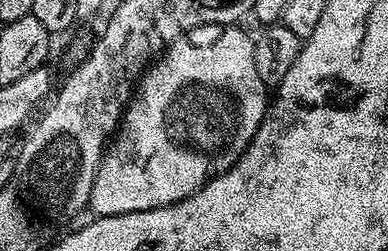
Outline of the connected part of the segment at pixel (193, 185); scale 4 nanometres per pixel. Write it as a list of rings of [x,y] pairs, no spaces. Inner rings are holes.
[[[221,29],[220,35],[205,46],[177,40],[144,71],[114,137],[100,158],[88,201],[88,210],[93,215],[105,218],[181,202],[201,190],[211,178],[227,172],[242,157],[268,111],[270,88],[258,76],[254,64],[253,35],[240,29]]]

